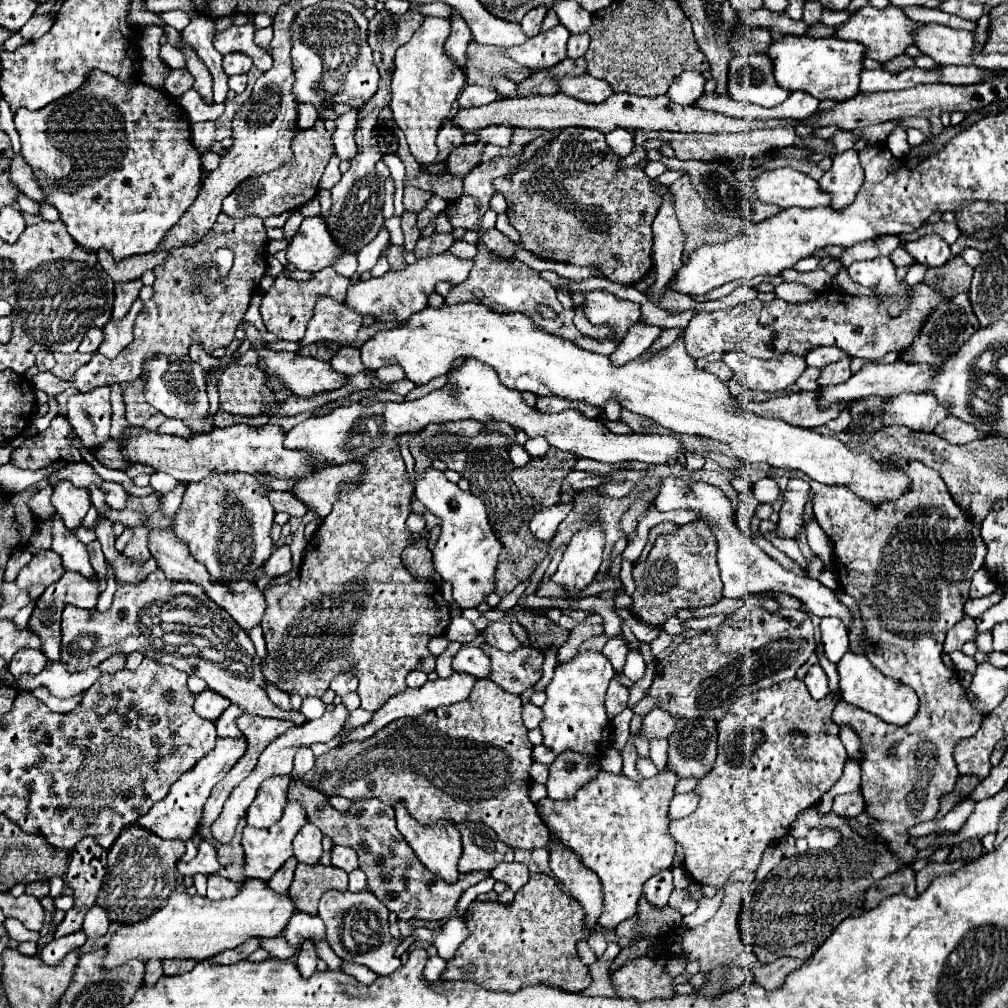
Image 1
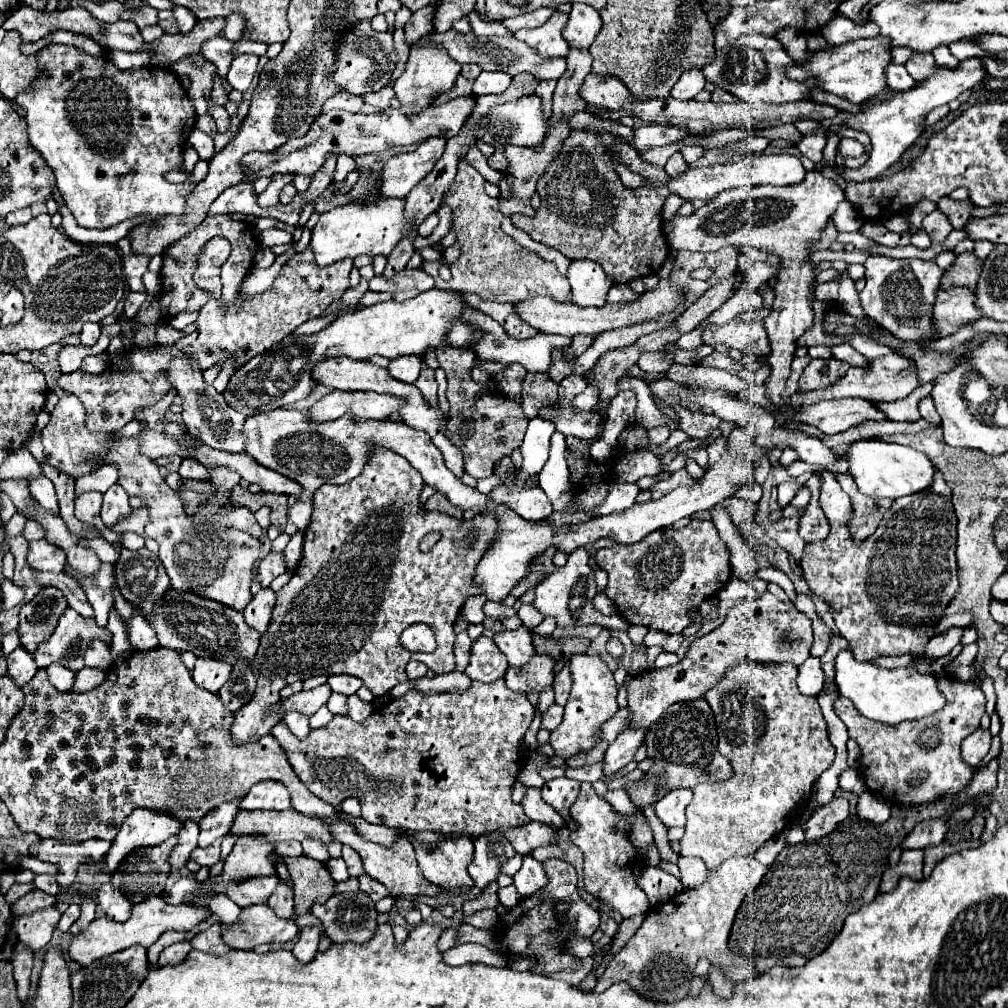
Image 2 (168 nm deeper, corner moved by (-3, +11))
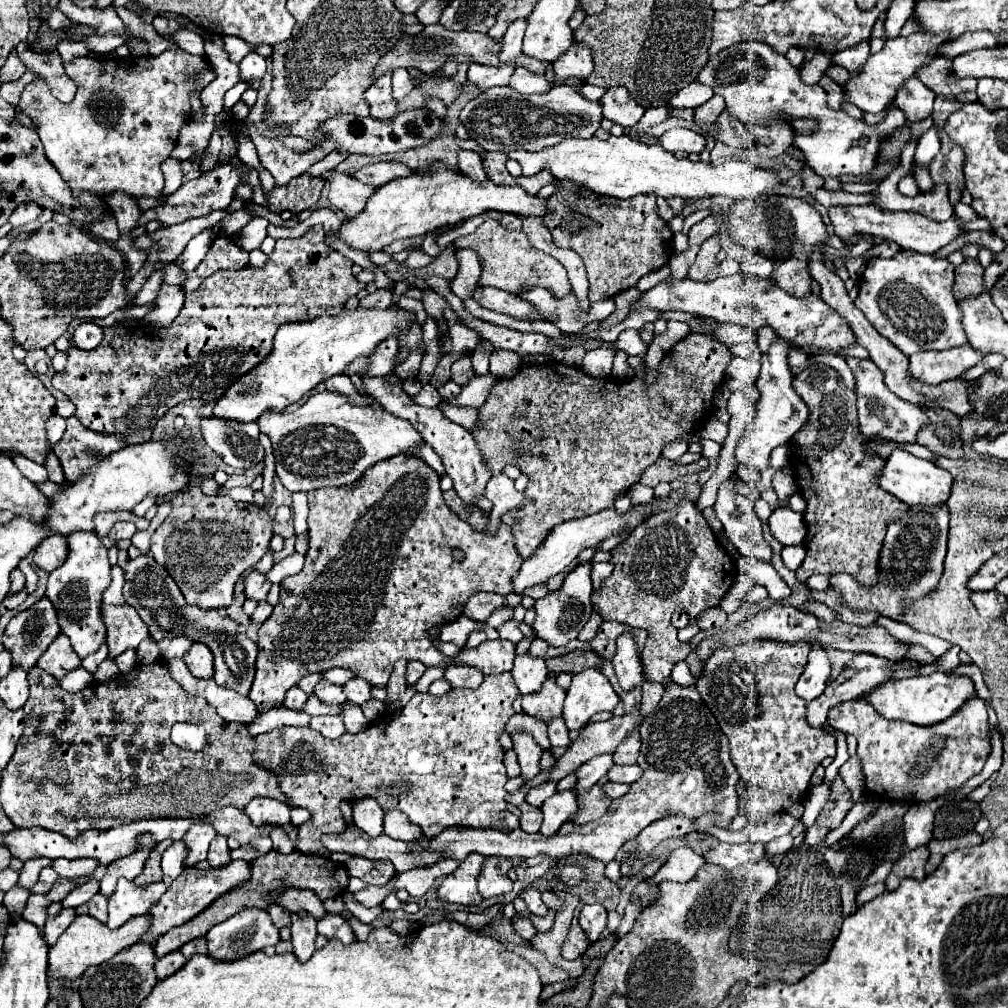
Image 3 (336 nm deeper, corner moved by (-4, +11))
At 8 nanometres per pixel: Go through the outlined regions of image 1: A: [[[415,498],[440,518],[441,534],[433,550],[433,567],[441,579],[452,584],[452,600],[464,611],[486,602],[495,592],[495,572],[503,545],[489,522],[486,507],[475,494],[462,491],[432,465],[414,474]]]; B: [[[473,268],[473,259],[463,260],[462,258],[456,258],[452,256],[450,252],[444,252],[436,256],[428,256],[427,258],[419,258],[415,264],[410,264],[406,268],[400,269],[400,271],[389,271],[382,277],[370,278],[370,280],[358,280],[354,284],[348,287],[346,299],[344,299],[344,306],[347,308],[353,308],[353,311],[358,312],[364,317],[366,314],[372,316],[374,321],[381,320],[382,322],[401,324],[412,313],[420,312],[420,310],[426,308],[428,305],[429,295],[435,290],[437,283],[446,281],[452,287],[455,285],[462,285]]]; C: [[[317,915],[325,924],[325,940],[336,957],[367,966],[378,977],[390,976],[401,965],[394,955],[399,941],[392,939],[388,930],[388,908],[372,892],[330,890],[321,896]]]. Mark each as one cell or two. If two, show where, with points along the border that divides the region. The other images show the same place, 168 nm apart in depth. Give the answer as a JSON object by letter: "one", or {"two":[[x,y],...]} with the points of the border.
{"A":"one","B":"one","C":"one"}

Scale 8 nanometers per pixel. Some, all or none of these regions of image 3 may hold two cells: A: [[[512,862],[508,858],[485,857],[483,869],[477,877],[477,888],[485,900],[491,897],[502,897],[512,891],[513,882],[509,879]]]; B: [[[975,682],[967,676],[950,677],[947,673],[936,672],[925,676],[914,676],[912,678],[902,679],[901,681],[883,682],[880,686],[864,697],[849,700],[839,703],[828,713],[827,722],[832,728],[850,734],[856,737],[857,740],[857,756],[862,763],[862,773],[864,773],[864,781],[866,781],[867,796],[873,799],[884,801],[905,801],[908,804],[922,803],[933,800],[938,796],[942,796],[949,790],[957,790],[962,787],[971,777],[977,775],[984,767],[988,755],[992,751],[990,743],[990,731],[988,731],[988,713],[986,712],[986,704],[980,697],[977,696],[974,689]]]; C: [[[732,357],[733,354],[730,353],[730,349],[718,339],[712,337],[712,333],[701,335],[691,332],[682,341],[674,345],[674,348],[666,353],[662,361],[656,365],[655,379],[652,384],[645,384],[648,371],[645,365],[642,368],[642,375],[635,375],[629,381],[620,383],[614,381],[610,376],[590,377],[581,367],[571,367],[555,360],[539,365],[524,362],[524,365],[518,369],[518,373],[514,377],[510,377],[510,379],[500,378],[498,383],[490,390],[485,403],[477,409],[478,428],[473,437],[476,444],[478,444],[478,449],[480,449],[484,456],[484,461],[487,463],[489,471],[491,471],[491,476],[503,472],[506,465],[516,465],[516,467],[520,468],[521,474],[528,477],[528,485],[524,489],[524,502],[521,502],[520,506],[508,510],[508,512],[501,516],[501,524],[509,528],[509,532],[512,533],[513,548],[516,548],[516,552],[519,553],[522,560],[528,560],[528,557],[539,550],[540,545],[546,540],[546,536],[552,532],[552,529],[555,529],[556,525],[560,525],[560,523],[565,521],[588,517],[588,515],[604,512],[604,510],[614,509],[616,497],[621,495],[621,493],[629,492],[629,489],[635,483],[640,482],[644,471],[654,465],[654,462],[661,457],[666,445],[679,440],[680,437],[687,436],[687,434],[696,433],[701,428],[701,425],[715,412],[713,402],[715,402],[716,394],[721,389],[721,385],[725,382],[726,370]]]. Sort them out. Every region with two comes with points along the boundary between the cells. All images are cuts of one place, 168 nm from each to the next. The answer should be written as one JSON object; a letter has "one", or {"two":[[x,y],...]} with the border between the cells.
{"A":"one","B":{"two":[[976,696],[969,699],[952,716],[926,727],[902,719],[888,719],[863,698]]},"C":"one"}

